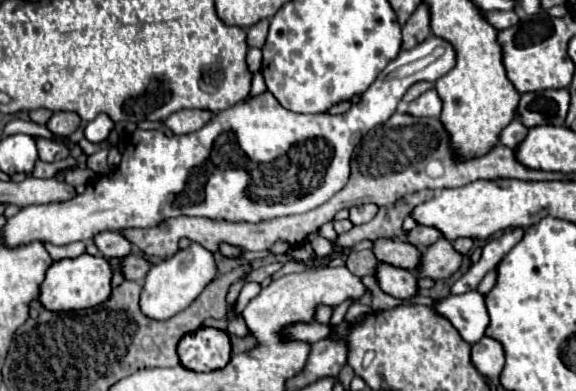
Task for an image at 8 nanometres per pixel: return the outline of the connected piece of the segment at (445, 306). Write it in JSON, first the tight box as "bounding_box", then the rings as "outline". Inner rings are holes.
{"bounding_box":[434,290,490,344],"outline":[[[476,290],[436,300],[434,308],[438,310],[438,314],[446,314],[446,318],[454,322],[454,328],[470,344],[478,342],[490,324],[490,316],[484,304],[484,294]]]}

